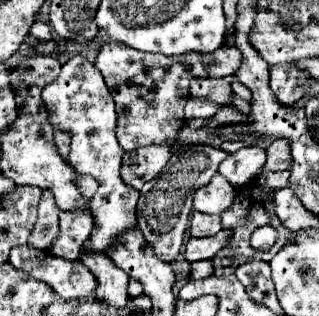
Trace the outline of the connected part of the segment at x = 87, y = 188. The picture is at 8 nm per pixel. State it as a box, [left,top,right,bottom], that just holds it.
[78,175,98,197]

